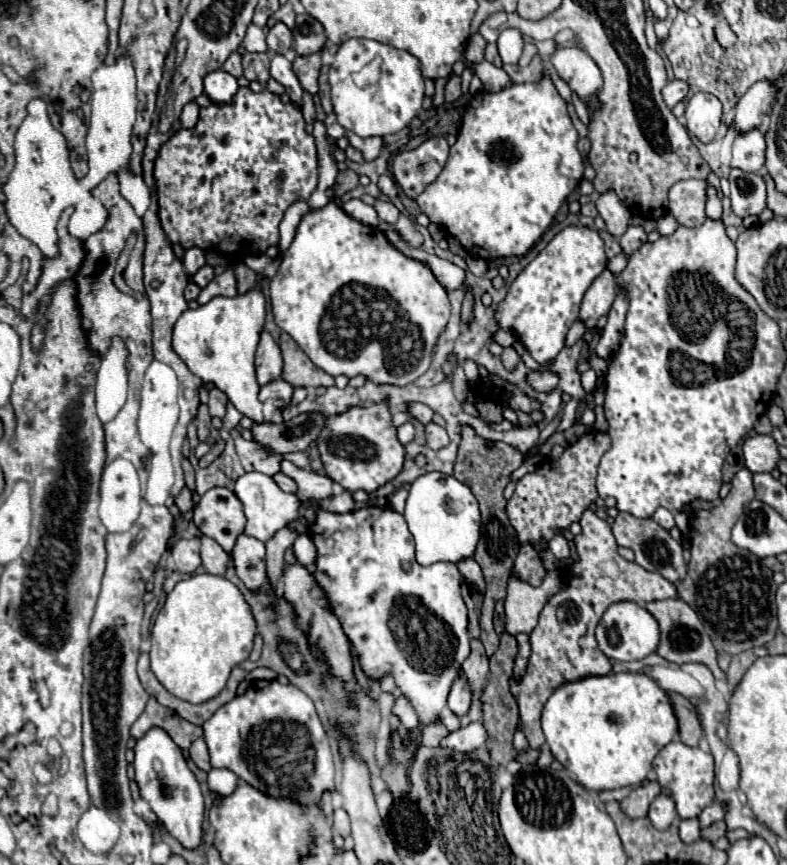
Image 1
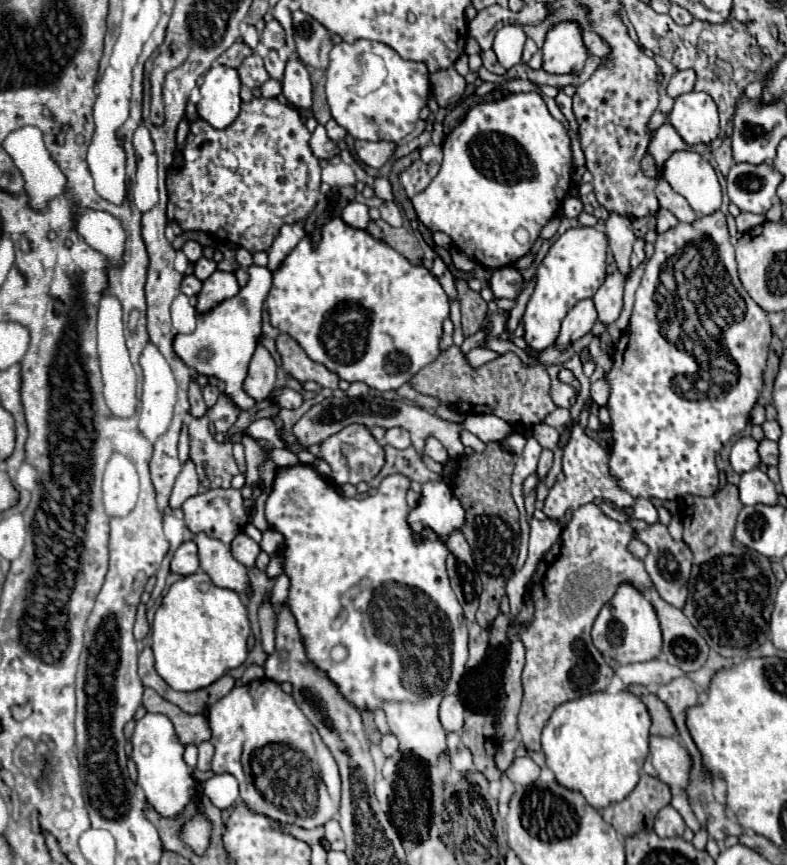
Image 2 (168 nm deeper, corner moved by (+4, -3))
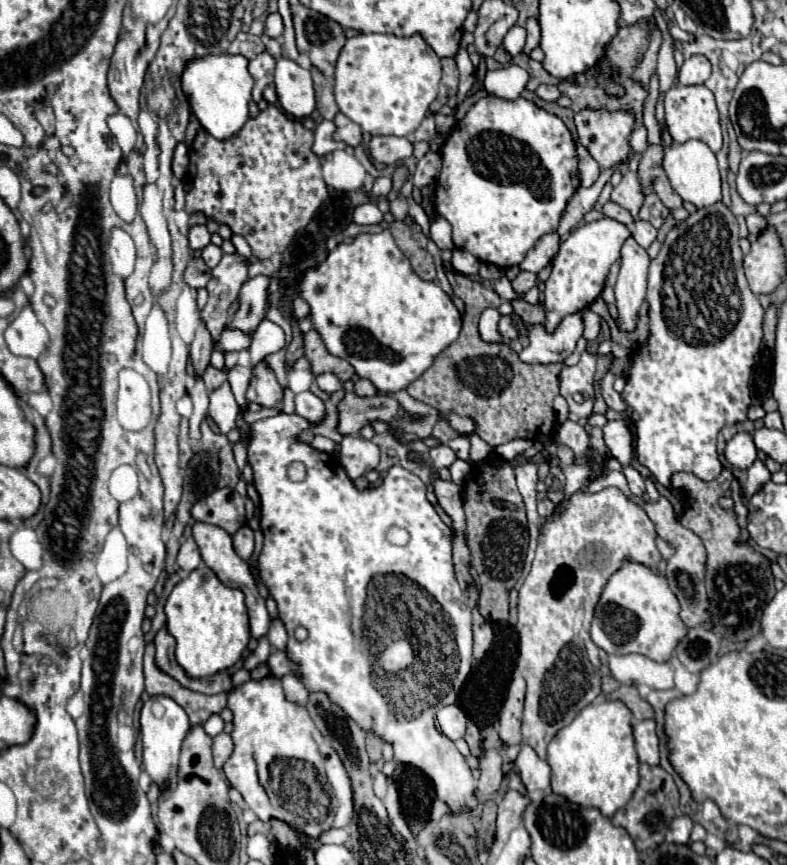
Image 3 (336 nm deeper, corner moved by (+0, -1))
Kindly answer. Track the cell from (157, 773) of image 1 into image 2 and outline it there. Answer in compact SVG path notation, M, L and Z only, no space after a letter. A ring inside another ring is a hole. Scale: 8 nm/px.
M147 712L141 720L137 720L135 732L131 736L133 742L133 760L137 764L137 784L143 788L147 802L167 818L177 816L191 800L191 786L193 786L193 776L191 768L183 760L185 746L179 742L173 722L165 714L153 714Z

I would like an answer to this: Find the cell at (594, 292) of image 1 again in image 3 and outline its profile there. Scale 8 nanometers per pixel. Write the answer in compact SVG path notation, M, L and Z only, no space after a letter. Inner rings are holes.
M575 312L565 316L553 334L547 334L541 324L529 330L529 346L519 352L519 358L527 364L563 362L573 350L577 340L583 336L583 314Z

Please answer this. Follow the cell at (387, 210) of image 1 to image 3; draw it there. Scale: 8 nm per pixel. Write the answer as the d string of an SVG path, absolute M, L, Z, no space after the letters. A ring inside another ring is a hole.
M397 196L395 200L389 202L389 210L395 216L395 220L405 220L407 218L407 200L403 196Z

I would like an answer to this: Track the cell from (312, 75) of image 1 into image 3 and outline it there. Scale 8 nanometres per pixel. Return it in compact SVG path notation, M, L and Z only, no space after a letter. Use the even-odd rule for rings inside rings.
M279 58L275 70L275 88L281 108L295 116L305 118L315 110L315 92L311 72L301 68L289 58Z

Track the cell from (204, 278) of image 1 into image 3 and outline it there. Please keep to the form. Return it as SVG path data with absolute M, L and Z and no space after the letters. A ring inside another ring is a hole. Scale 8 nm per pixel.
M209 244L203 252L201 252L201 258L205 260L205 264L209 266L209 268L215 268L217 264L219 264L219 260L221 260L221 248L219 246L215 246L215 244Z

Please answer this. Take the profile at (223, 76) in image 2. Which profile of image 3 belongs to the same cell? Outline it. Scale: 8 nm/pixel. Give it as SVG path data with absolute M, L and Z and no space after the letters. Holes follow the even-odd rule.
M219 54L219 56L205 56L199 60L193 60L185 66L181 84L189 98L193 114L199 118L201 126L211 136L215 136L219 140L231 138L247 122L247 118L249 118L247 106L249 106L251 88L253 88L253 78L247 70L247 58Z

